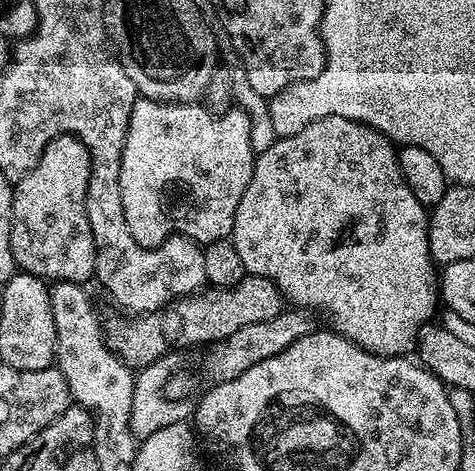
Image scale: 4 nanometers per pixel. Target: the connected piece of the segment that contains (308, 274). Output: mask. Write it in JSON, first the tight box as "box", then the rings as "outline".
{"box":[232,116,440,357],"outline":[[[339,116],[320,118],[300,130],[300,134],[278,138],[272,146],[257,153],[248,190],[244,190],[240,206],[236,206],[232,239],[236,254],[240,254],[240,262],[244,262],[249,275],[268,278],[293,307],[304,308],[314,314],[323,312],[330,316],[329,327],[333,331],[377,356],[405,357],[413,353],[418,346],[418,335],[435,319],[434,311],[440,308],[440,276],[434,259],[430,257],[430,221],[427,209],[416,198],[416,194],[408,190],[404,182],[394,141],[388,139],[380,130],[358,120]]]}

